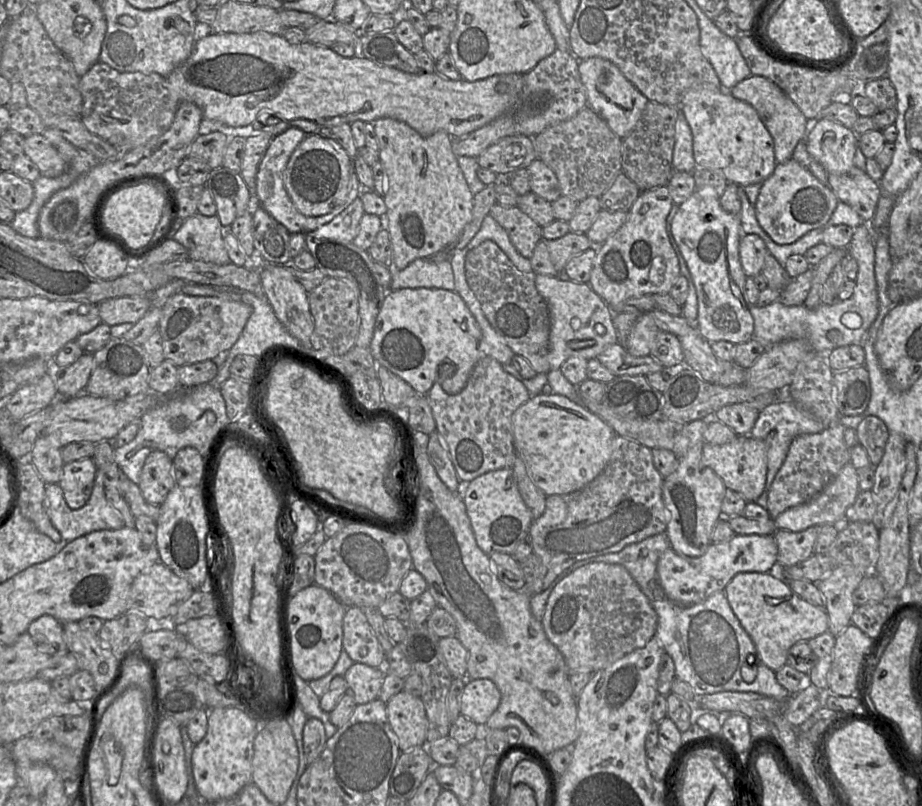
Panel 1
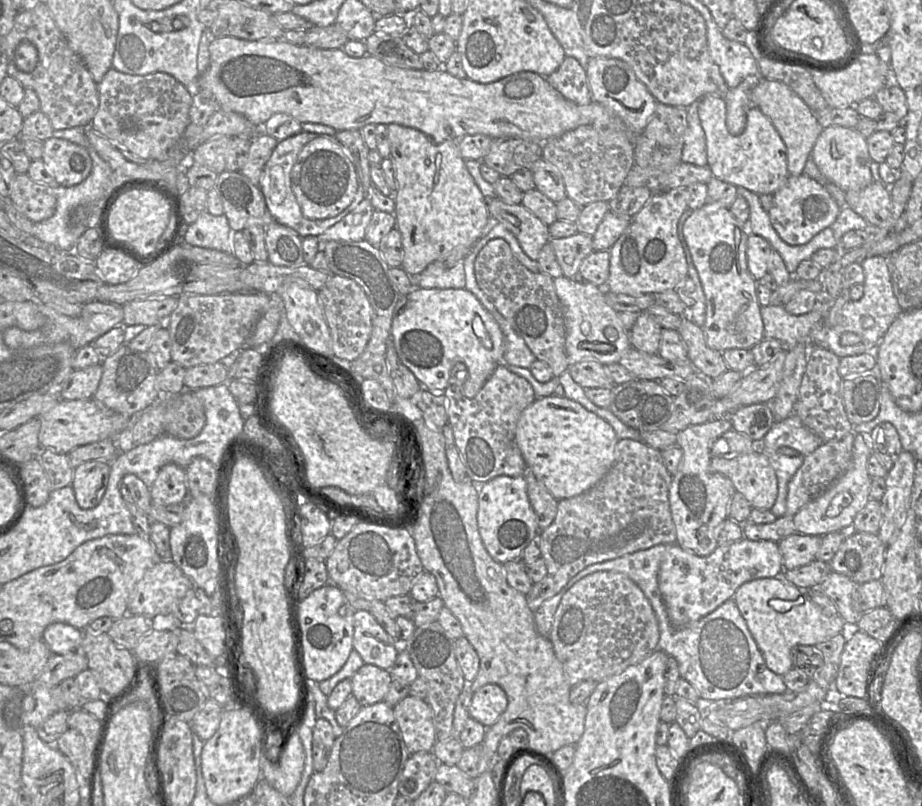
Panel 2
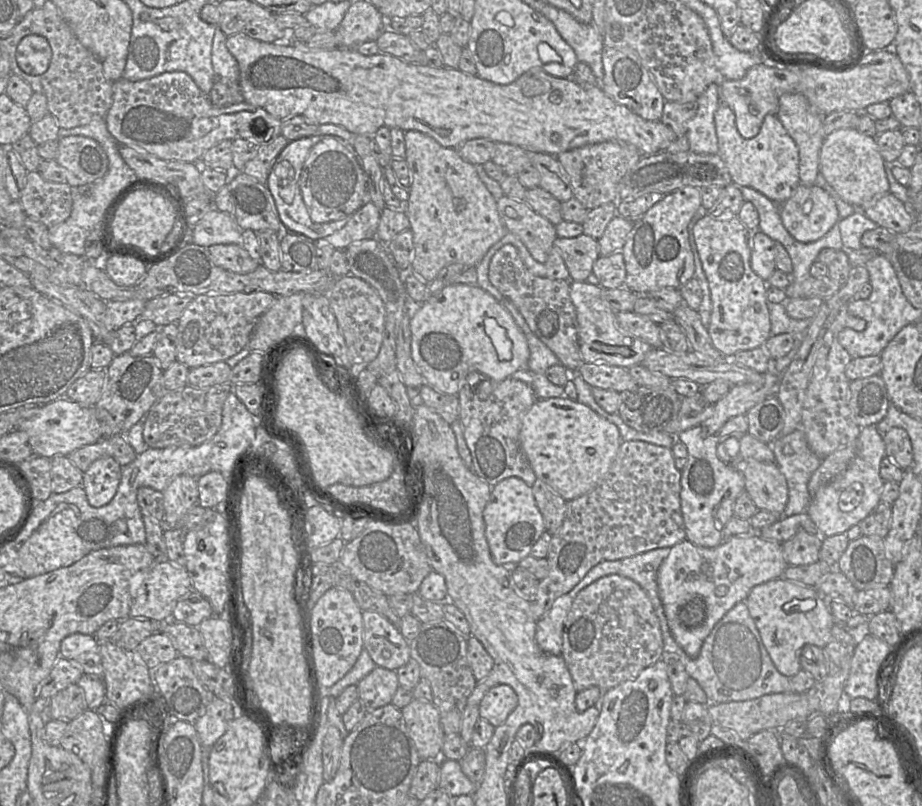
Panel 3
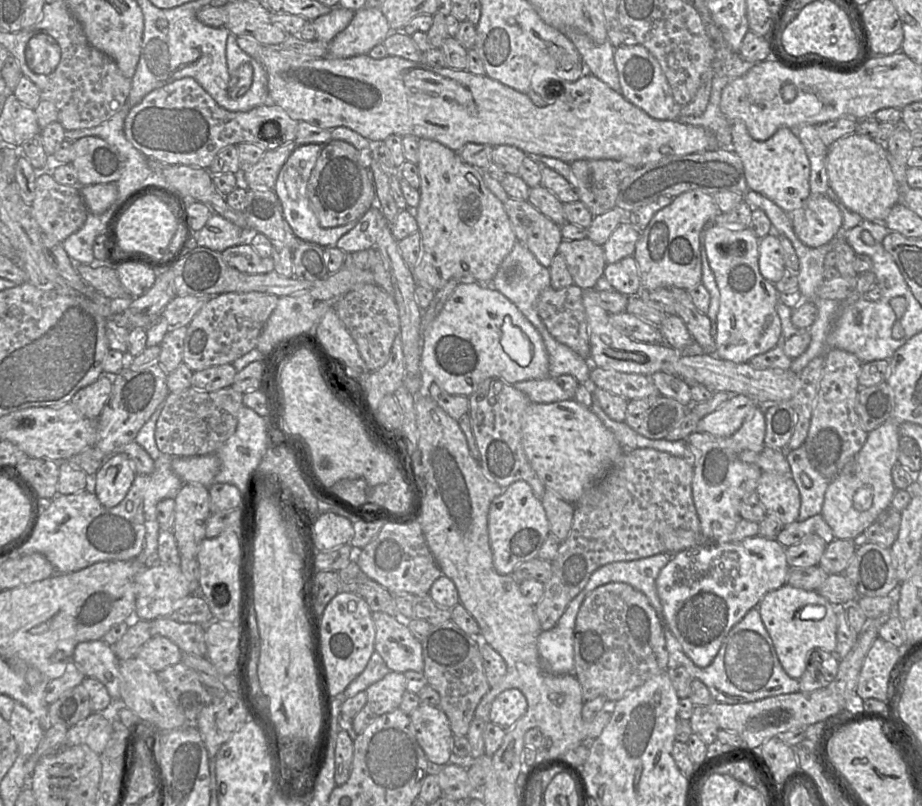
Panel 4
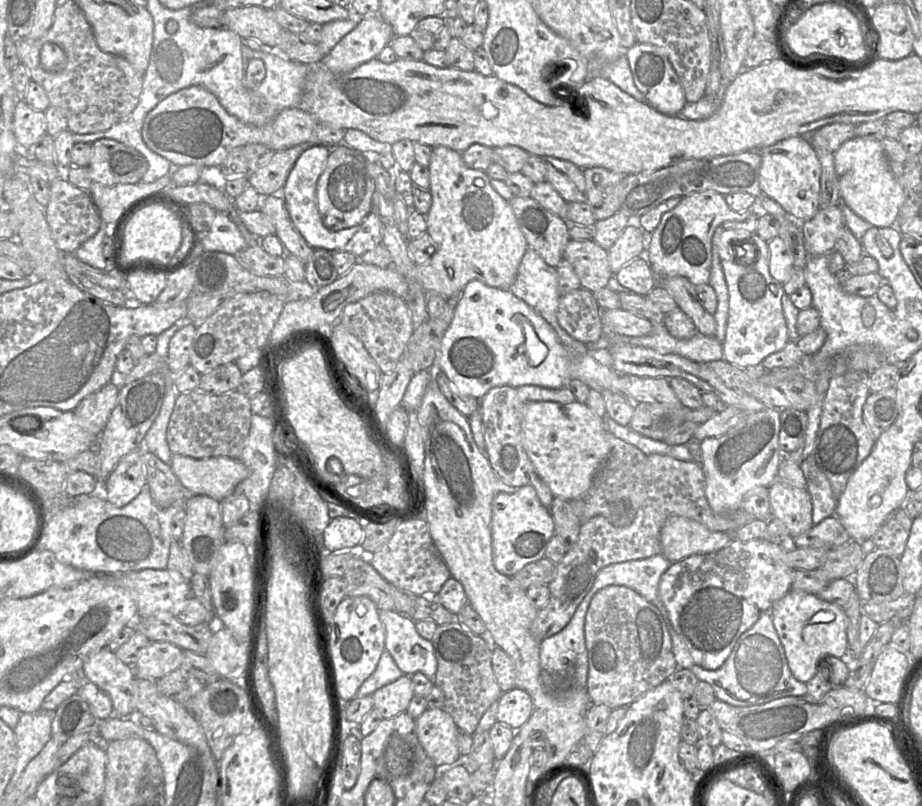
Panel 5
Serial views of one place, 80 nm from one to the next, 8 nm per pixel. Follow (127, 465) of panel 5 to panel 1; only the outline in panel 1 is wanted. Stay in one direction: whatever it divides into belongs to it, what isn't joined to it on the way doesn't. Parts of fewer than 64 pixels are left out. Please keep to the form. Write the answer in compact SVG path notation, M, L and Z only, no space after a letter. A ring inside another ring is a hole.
M92 458L64 463L58 485L63 490L67 505L73 510L89 500L96 477L97 467Z

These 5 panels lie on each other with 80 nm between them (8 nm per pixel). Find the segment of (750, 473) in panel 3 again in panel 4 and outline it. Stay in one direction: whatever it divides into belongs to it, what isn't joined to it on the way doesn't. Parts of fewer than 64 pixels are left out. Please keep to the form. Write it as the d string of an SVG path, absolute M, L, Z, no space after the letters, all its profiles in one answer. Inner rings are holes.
M763 471L755 492L767 515L779 519L784 526L798 521L801 499L791 477Z

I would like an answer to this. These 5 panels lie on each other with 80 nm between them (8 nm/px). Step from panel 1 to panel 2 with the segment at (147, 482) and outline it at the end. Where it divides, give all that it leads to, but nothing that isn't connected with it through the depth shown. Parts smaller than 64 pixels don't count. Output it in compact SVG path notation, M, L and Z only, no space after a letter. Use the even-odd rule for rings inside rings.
M173 463L164 465L150 487L150 492L152 505L183 504L188 495L184 468Z

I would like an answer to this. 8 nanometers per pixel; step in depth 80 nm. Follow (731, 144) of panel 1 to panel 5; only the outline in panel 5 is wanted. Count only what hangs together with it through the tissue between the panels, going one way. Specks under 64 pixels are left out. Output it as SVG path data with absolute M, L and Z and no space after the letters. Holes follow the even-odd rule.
M794 136L759 151L761 165L759 184L763 195L770 197L789 214L801 221L812 219L820 209L821 164L807 136Z

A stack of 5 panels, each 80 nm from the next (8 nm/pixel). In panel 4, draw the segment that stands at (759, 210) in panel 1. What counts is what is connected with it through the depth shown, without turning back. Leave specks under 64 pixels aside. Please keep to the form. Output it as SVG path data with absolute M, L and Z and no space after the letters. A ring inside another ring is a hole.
M811 193L800 208L786 213L797 238L811 248L827 244L843 225L840 209L827 195Z

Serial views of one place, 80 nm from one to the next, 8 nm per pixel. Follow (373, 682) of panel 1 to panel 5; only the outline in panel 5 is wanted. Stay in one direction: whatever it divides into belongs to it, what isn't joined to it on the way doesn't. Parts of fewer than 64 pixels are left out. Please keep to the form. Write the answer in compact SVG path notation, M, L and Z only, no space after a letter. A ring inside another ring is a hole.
M403 675L396 681L387 684L372 695L373 705L382 719L392 718L406 709L414 696L410 676Z

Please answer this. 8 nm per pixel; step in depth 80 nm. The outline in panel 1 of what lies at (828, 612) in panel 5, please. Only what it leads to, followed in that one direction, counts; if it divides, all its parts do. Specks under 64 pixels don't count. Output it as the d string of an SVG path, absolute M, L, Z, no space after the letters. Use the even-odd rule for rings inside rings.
M776 571L739 573L723 592L752 639L760 659L775 672L787 664L788 651L794 644L807 642L828 631L825 609L814 606L794 593L787 580Z

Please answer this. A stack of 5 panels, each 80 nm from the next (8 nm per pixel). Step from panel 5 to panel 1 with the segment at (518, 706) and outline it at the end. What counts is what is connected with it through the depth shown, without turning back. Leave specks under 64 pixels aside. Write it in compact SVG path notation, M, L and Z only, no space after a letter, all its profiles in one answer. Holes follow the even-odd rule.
M489 679L468 682L460 696L460 714L477 725L484 725L497 710L501 700L498 687Z

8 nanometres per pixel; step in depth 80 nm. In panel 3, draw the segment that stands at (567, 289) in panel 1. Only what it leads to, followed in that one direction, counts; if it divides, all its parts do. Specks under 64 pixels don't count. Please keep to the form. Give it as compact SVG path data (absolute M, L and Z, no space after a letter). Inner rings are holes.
M590 275L585 282L570 280L569 284L569 294L577 316L580 353L584 363L603 363L622 368L641 365L646 354L653 348L620 327L616 312L604 297L605 289L597 284L594 276Z

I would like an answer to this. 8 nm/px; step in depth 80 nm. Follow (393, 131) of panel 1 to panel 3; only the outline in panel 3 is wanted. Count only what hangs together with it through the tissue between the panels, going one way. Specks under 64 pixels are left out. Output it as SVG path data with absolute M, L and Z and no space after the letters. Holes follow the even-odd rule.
M405 131L404 140L404 160L412 175L412 183L408 190L409 199L404 210L413 234L414 253L410 270L427 286L450 264L461 263L468 267L476 267L508 230L500 218L497 200L479 178L475 166L462 159L458 149L443 147L430 136L418 131Z

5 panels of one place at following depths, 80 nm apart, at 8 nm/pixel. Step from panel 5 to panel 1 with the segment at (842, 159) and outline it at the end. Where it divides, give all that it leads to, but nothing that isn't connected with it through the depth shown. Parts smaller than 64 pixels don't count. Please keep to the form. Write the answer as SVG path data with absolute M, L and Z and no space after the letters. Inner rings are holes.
M818 118L810 123L805 143L812 157L828 173L845 173L853 166L858 135L841 123Z

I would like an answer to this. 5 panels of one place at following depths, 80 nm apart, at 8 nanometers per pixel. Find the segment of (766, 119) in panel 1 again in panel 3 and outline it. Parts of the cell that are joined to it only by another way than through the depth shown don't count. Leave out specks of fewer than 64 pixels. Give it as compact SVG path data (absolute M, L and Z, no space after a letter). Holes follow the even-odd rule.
M798 92L783 93L778 101L775 112L784 128L795 141L799 150L799 177L802 184L811 186L816 184L819 175L819 156L825 138L822 117L809 103L807 98Z

